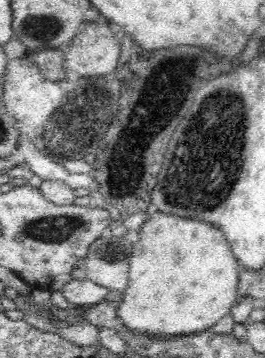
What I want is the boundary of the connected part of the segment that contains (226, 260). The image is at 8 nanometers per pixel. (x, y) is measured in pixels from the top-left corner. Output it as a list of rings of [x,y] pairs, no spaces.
[[[152,209],[148,219],[142,224],[141,229],[140,239],[134,244],[132,250],[128,268],[128,286],[124,291],[123,303],[119,308],[119,317],[121,317],[121,320],[123,320],[123,323],[125,323],[129,329],[149,335],[178,335],[209,329],[210,326],[213,326],[220,318],[231,313],[239,297],[240,264],[239,261],[237,261],[237,257],[235,257],[235,253],[231,251],[231,243],[227,241],[227,235],[225,235],[225,231],[223,231],[221,227],[211,224],[211,222],[207,222],[207,220],[201,220],[201,218],[197,218],[197,222],[185,222],[185,220],[179,220],[179,222],[177,222],[177,216]]]

